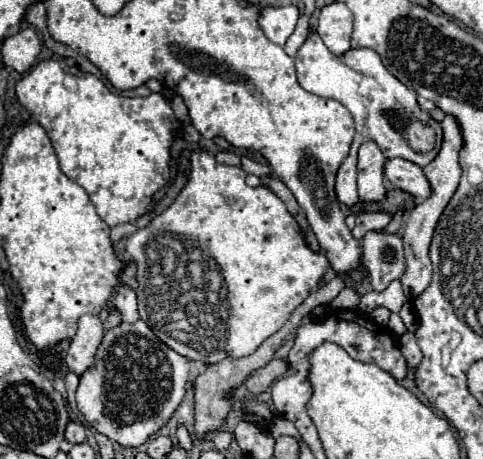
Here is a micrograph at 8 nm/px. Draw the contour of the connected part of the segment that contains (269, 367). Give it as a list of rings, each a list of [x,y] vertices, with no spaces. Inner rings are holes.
[[[270,360],[264,368],[252,372],[248,378],[246,378],[246,388],[252,392],[252,394],[262,394],[280,374],[284,374],[288,368],[286,362],[282,360]]]

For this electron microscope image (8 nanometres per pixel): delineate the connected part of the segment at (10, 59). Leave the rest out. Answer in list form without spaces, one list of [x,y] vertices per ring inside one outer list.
[[[26,26],[18,34],[4,40],[2,60],[6,66],[24,74],[32,68],[40,50],[42,50],[42,40],[40,40],[38,32],[32,26]]]

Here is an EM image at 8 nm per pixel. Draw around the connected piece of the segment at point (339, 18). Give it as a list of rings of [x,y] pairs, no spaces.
[[[330,2],[320,10],[318,34],[328,50],[336,56],[342,56],[350,50],[350,34],[352,34],[352,12],[342,2]]]

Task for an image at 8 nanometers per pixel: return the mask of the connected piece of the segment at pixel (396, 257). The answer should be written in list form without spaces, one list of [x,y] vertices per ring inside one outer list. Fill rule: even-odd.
[[[372,230],[362,238],[364,266],[368,270],[370,284],[376,292],[400,278],[406,270],[402,238],[398,234],[386,234],[384,230]]]

